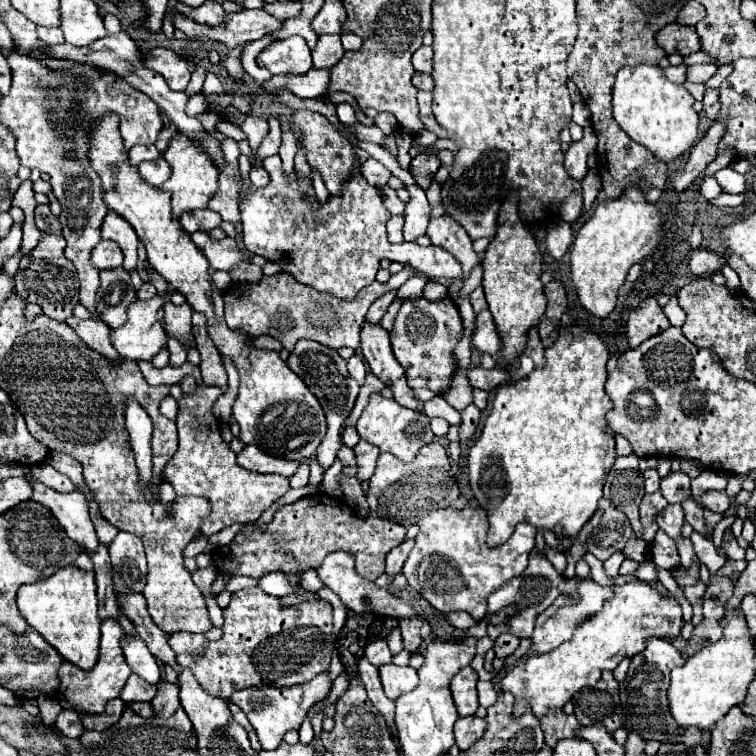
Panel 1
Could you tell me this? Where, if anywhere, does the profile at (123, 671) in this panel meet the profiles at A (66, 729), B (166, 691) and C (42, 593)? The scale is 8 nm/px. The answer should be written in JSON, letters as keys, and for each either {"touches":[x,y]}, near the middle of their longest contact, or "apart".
{"A":{"touches":[72,709]},"B":"apart","C":{"touches":[97,657]}}

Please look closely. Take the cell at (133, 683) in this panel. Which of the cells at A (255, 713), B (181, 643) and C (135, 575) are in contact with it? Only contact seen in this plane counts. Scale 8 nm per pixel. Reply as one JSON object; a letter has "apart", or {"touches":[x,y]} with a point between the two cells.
{"A":"apart","B":"apart","C":"apart"}

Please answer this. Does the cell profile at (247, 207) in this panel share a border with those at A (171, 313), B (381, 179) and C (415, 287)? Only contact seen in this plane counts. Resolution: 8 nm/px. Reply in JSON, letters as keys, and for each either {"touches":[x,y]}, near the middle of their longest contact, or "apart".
{"A":"apart","B":{"touches":[367,180]},"C":{"touches":[423,272]}}

